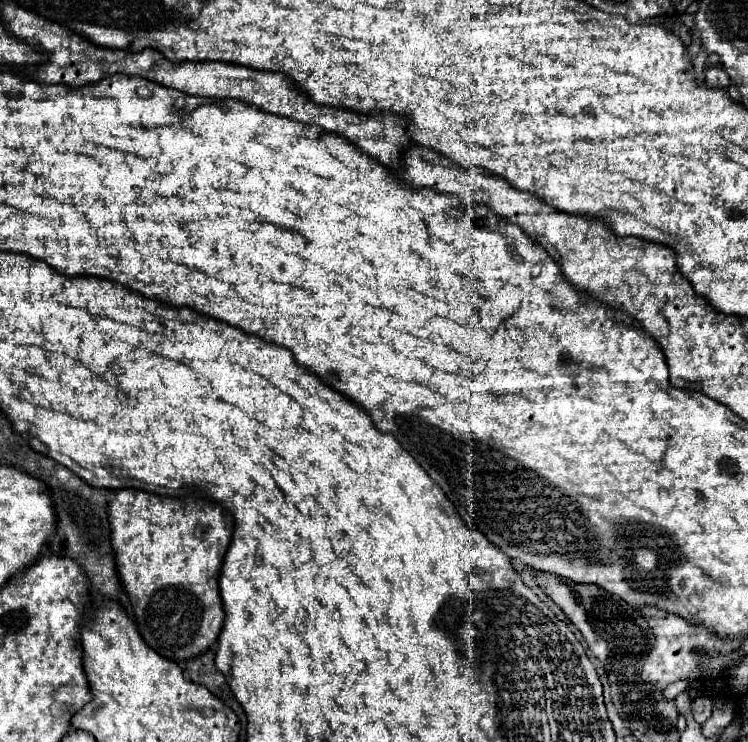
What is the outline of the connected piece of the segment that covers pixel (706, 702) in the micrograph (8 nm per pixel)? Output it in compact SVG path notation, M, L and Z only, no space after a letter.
M709 695L697 697L693 701L693 717L697 723L705 723L711 717L711 711L713 711L713 701Z

